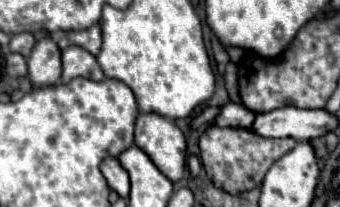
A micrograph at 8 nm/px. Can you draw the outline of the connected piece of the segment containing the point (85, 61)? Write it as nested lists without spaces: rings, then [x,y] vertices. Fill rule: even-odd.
[[[69,46],[63,50],[63,74],[61,82],[69,82],[71,78],[89,78],[89,80],[103,80],[105,74],[99,68],[97,60],[93,54],[79,46]]]

